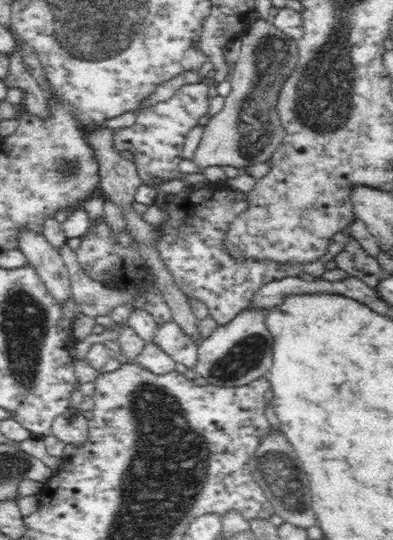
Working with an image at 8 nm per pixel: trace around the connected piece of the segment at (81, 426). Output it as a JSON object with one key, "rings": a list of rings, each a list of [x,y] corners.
{"rings":[[[81,408],[67,409],[53,422],[52,435],[57,436],[65,444],[82,445],[89,438],[87,418],[81,413]]]}

